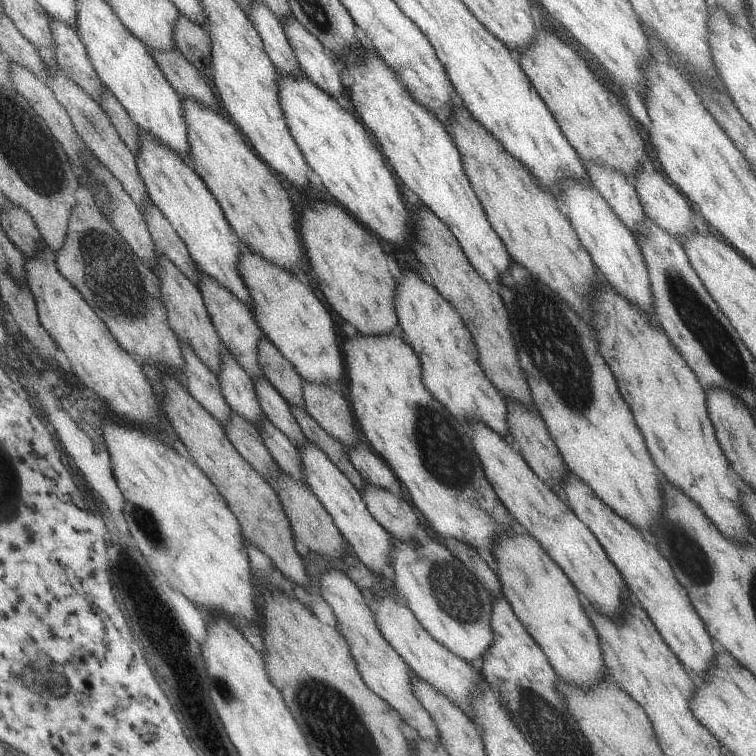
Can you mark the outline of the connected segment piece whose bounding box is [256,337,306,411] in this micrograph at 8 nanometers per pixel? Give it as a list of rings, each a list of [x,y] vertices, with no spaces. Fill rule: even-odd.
[[[260,338],[258,342],[258,362],[265,377],[271,386],[289,403],[289,406],[296,406],[300,410],[304,408],[304,398],[302,398],[302,386],[304,382],[290,364],[288,358],[280,353],[280,350],[268,339]]]

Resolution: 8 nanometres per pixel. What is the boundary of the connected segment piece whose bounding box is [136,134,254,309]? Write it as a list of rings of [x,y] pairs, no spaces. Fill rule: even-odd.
[[[148,134],[140,135],[136,166],[146,186],[149,199],[184,241],[197,268],[212,280],[216,280],[222,288],[232,292],[242,304],[252,309],[254,298],[246,288],[242,274],[238,272],[240,255],[244,247],[226,221],[220,204],[208,190],[206,183],[197,176],[190,165],[182,158],[178,158],[178,154],[172,154],[172,150],[166,150],[166,146],[160,146]]]

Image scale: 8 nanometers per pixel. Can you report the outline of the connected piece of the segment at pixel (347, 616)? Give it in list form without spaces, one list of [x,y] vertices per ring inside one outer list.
[[[330,568],[328,572],[321,572],[319,577],[320,594],[334,612],[335,630],[338,630],[344,640],[348,642],[350,654],[354,656],[354,662],[358,666],[362,681],[379,698],[382,698],[382,701],[392,706],[400,714],[400,717],[418,732],[422,740],[440,744],[440,734],[434,720],[430,717],[428,710],[422,706],[422,702],[419,702],[418,698],[414,696],[413,674],[410,668],[388,644],[386,638],[380,634],[374,610],[370,610],[362,592],[346,574],[342,574],[338,569]]]

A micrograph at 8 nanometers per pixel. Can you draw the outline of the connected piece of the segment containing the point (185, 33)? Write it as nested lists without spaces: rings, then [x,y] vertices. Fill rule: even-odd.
[[[180,16],[174,26],[174,43],[187,62],[204,76],[211,75],[211,46],[208,32]]]

